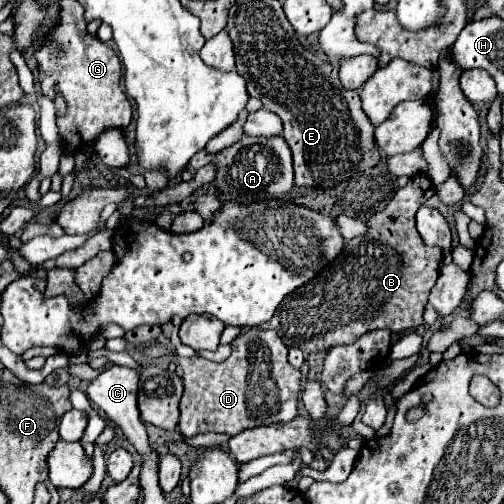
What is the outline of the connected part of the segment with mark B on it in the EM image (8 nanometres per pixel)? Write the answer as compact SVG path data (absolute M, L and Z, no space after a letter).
M414 175L406 187L398 189L388 207L368 221L368 233L348 241L346 251L334 263L330 263L330 267L324 267L316 279L306 283L306 287L290 293L280 303L274 319L270 319L270 323L264 323L260 329L274 329L286 343L286 347L298 347L304 353L320 353L338 345L354 343L358 337L374 329L388 329L394 335L400 335L424 325L424 303L428 301L430 289L440 275L442 249L428 247L422 241L414 225L414 215L432 195L434 185L430 183L430 179L426 175Z

